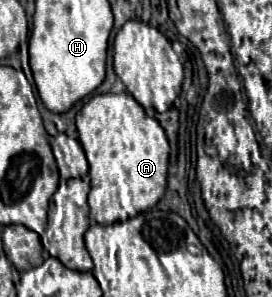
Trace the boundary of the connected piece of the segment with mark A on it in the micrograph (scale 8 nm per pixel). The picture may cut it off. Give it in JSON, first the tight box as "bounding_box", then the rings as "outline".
{"bounding_box":[77,94,169,224],"outline":[[[97,94],[77,112],[79,142],[83,142],[89,164],[89,214],[99,224],[115,224],[149,210],[159,202],[167,188],[169,142],[155,118],[149,118],[131,94]]]}

